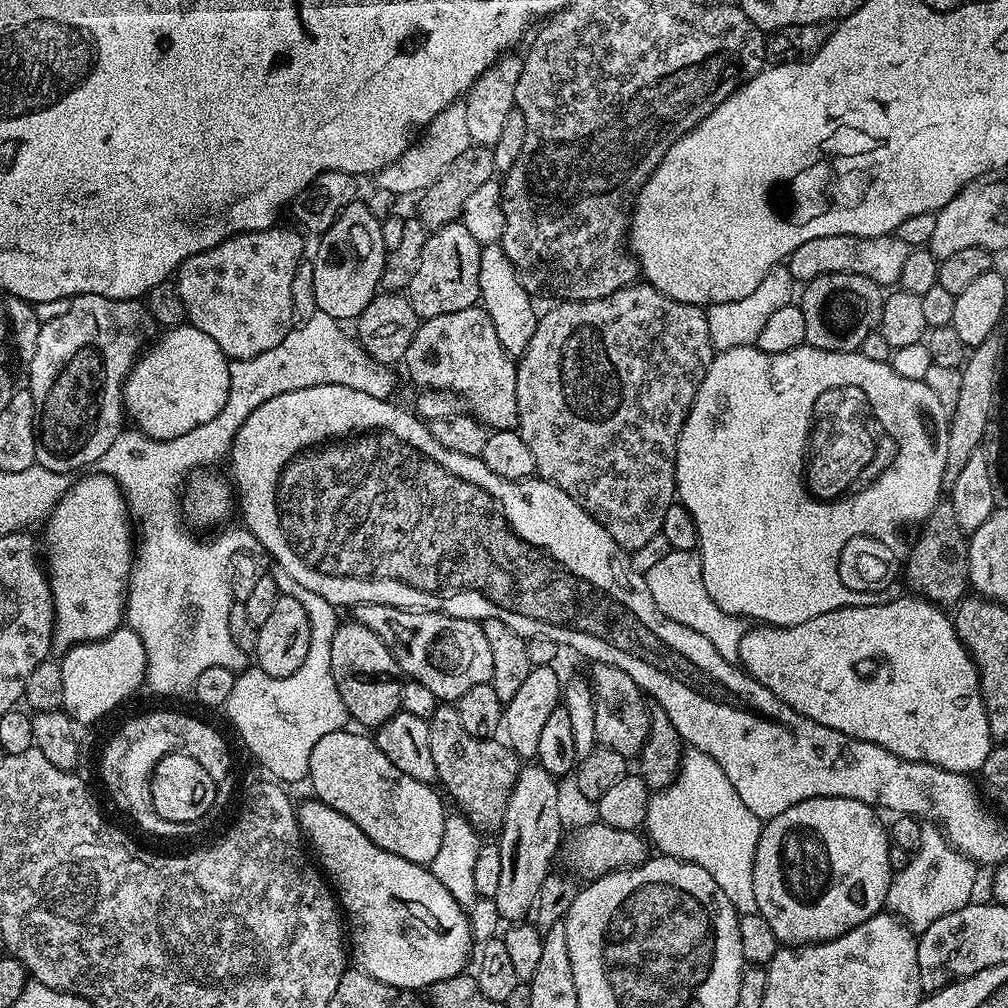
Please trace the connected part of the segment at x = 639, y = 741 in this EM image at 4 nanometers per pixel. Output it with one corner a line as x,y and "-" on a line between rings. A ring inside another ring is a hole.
593,663
591,668
590,683
594,689
596,705
594,722
597,741
605,748
618,750
618,754
635,757
642,750
650,730
652,717
649,701
634,682
634,678
630,678
630,674
609,664

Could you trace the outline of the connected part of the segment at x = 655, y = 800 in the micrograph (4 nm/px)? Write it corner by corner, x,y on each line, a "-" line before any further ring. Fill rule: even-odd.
695,750
685,751
680,763
680,773
665,788
653,791
648,801
646,834
655,851
674,860
702,866
702,870
706,870
706,874
710,874
710,878
714,878
714,882
722,886
722,894
730,898
734,910
740,916
758,912
758,897
754,895
754,858
761,827
762,822
754,814
750,814
742,798
738,798
738,790
730,786
730,778
726,778
722,766
718,766
718,762
710,758
710,754

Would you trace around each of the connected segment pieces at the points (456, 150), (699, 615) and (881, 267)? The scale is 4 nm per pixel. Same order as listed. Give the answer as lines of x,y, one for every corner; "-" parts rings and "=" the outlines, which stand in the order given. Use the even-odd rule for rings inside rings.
457,102
446,106
446,110
442,110
438,118
428,123
427,128
419,133
418,139
409,143
408,148
393,164
375,173
375,187
390,190
396,198
408,196
411,192
423,194
434,182
438,182
438,178
442,178
446,166
450,166
450,162
458,158
458,154
466,154
466,150
471,147
473,142
466,123
466,104
=
673,550
666,554
655,566
644,573
646,586
650,586
650,594
654,602
658,602
658,610
666,614
666,618
674,618
674,622
682,622
682,626
690,626
690,630
698,630
710,642
714,642
714,650
722,654
722,658
735,661
740,654
740,643
746,631
746,624
741,617
724,612
712,601
703,578
702,562
699,551
=
834,234
830,238
813,238
811,242
798,246
798,250
788,256
786,267
797,282
807,282
831,272
849,272
862,274
881,286
896,286
899,285
902,266
906,263
909,251
908,244
894,234
874,238

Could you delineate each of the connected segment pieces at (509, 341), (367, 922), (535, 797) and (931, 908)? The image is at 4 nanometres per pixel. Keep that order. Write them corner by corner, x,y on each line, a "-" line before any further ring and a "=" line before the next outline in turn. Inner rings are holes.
485,244
480,249
478,262
478,286
480,287
479,303
484,313
494,322
498,342
508,351
508,355
519,358
524,355
530,338
534,338
538,311
532,305
533,297
524,289
524,281
516,273
514,262
505,254
500,244
=
309,798
304,805
301,803
296,810
296,821
300,824
311,855
338,893
338,904
346,917
346,928
350,933
350,956
355,963
356,960
360,963
357,964
359,971
390,986
421,990
451,976
459,976
467,969
464,967
472,952
469,913
457,902
454,894
450,894
450,890
446,890
446,886
434,878
431,867
406,862
406,858
398,858
398,854
382,850
370,842
370,838
366,838
366,834
362,834
362,830
358,830
350,818
338,814
338,810
326,806
321,800
=
526,764
521,767
508,799
497,841
501,855
501,878
497,893
492,898
492,904
499,916
508,920
506,922
519,923
531,915
539,901
542,882
551,871
550,860
555,854
557,857
561,849
564,833
558,784
557,777
544,767
=
924,826
920,849
911,853
909,865
892,877
892,884
888,887
887,911
896,919
903,920
913,933
922,933
934,926
938,918
946,918
946,914
954,914
954,910
973,903
976,871
976,861
954,848
939,827

